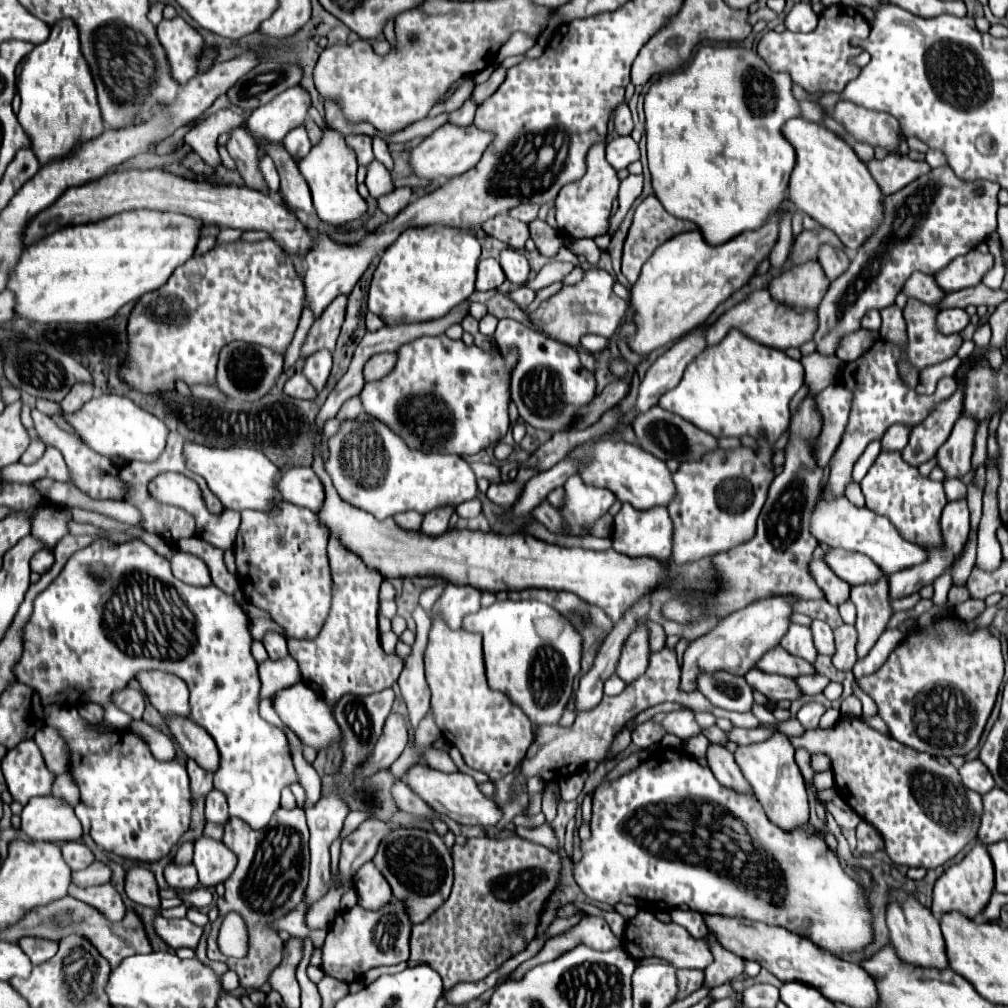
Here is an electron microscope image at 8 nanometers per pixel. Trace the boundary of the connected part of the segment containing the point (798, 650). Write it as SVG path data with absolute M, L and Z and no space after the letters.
M792 624L788 628L788 632L784 634L784 638L780 640L780 646L784 650L788 650L790 654L798 656L798 658L804 658L810 664L816 662L818 652L816 652L816 648L812 644L812 632L810 632L808 626L796 626L796 624Z

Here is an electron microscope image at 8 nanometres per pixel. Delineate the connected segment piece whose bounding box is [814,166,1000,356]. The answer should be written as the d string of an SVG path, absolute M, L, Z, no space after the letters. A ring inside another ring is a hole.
M942 166L886 196L884 224L862 248L858 248L850 268L830 284L830 290L818 306L818 330L814 334L816 352L834 356L842 338L862 328L860 322L866 312L894 304L896 294L912 272L936 274L954 258L968 254L984 242L996 230L998 190L1000 186L990 180L966 182L958 178L950 166Z

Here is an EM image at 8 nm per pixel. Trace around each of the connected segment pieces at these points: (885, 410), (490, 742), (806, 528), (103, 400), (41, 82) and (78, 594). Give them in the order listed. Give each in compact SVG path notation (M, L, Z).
M876 340L874 346L866 354L862 354L862 358L844 364L842 382L846 388L850 388L854 392L854 402L852 402L848 428L842 436L842 442L840 442L836 454L830 460L830 474L828 474L826 488L824 488L826 500L844 496L846 486L852 482L852 466L862 456L864 448L872 440L882 438L884 432L892 424L898 424L898 422L916 426L930 414L930 410L934 408L936 402L942 402L954 394L954 390L956 390L954 378L942 378L932 396L920 396L914 390L906 388L898 376L898 360L900 360L900 350L894 344L890 344L886 340Z
M434 614L424 650L424 666L432 692L432 712L444 738L460 750L470 768L488 774L490 780L496 782L510 774L534 742L532 722L506 694L490 690L484 670L482 636L462 628L450 630L444 618Z
M808 396L800 402L796 414L792 416L790 438L784 448L784 470L770 484L768 500L758 516L756 534L748 542L712 558L724 584L718 594L718 604L712 608L718 618L770 596L824 598L822 590L808 572L808 562L818 546L818 540L810 534L810 518L820 498L824 478L824 470L818 466L818 458L814 456L814 442L818 440L820 430L822 414L818 414L816 396Z
M104 394L104 396L92 398L86 406L82 406L74 414L62 414L60 406L56 402L48 402L48 400L38 400L36 408L48 416L60 414L66 422L70 422L74 426L74 430L80 434L80 438L102 456L122 456L130 462L134 462L134 460L156 462L162 456L162 450L166 450L166 440L170 434L168 426L164 426L162 420L154 418L150 412L142 410L130 398L124 398L124 396Z
M70 18L58 20L52 26L50 38L34 46L34 50L24 58L16 88L21 98L18 122L26 134L30 134L30 140L34 142L32 152L42 166L62 154L66 156L76 142L92 140L104 130L96 86L90 68L86 66L86 58L82 58L78 28Z
M136 540L136 542L126 542L126 544L112 544L112 542L92 542L90 546L78 550L68 562L66 566L62 568L62 572L58 574L58 578L46 588L42 590L36 600L34 600L34 612L24 628L24 654L22 654L22 660L18 662L16 666L16 676L18 676L18 682L34 688L40 698L42 698L42 704L60 704L60 706L80 706L84 702L94 702L94 704L100 704L104 708L104 720L108 724L112 724L114 728L118 726L118 730L124 730L132 724L134 718L130 718L126 712L122 712L118 706L114 706L114 692L122 690L128 686L128 682L132 678L136 678L138 672L142 670L162 670L162 672L170 672L170 674L176 674L178 678L182 678L186 684L188 684L188 690L190 690L190 708L192 708L192 714L190 718L202 726L216 742L218 746L218 752L220 752L220 770L214 774L214 788L220 790L226 798L228 798L228 806L230 806L230 818L242 818L244 822L248 822L252 828L260 830L264 828L272 814L280 808L280 790L286 786L286 784L296 784L298 782L298 774L294 770L294 764L292 764L292 756L290 756L290 750L288 750L288 740L284 736L284 732L274 726L274 724L268 724L266 720L260 718L258 714L258 702L260 702L260 678L258 678L258 664L250 652L250 646L252 646L252 634L250 634L250 620L248 616L244 614L244 610L234 602L232 596L224 594L222 590L218 590L214 584L206 586L206 588L196 588L196 586L190 586L190 584L184 584L180 580L176 580L170 572L170 562L160 556L156 550L152 550L148 544L144 544L142 540Z

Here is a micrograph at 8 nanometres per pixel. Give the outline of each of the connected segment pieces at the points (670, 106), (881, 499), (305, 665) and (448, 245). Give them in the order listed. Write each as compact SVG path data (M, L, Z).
M700 46L698 52L692 56L692 60L680 68L678 72L668 72L664 76L660 76L648 90L646 98L644 98L644 110L646 110L646 142L648 142L648 168L652 174L652 186L654 186L654 194L660 198L662 206L674 214L676 218L684 218L684 220L692 220L698 224L698 228L702 230L704 240L710 246L720 246L728 240L732 240L734 236L746 232L746 230L756 230L764 224L764 220L778 210L778 206L784 202L784 192L788 188L788 178L790 172L794 168L794 148L792 144L784 138L782 134L782 126L790 120L790 118L798 118L800 114L800 104L794 98L792 92L792 82L790 76L786 72L774 72L770 70L770 66L766 66L766 62L762 62L760 54L756 54L754 50L748 50L744 46Z
M898 450L880 452L874 466L868 470L866 478L862 480L862 492L866 496L866 508L880 516L890 518L892 524L910 542L930 550L944 546L940 530L940 514L948 500L942 482L934 482L928 476L922 476L918 468L902 460L902 454Z
M336 536L330 538L328 558L334 578L334 596L320 634L312 640L288 640L288 652L300 666L302 682L322 694L330 706L344 694L372 694L390 688L404 666L404 660L386 654L378 640L378 588L384 580L382 574L370 570L354 552L344 548Z
M446 224L408 228L382 254L382 260L374 272L368 292L368 310L378 314L388 326L442 318L460 302L468 300L468 296L474 292L478 260L480 260L480 244L470 232L464 232L460 228L456 232L456 228Z

